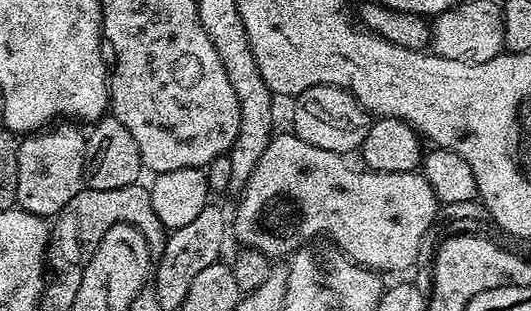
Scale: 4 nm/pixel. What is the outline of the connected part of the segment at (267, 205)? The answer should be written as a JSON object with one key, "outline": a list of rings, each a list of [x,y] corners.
{"outline":[[[293,131],[281,133],[271,137],[268,147],[264,147],[264,155],[260,155],[245,186],[246,198],[239,203],[238,214],[232,217],[233,236],[235,233],[245,248],[259,249],[271,259],[286,259],[282,257],[324,233],[347,257],[375,271],[402,269],[417,255],[440,208],[434,189],[421,172],[376,173],[353,169],[343,154],[313,146]]]}

